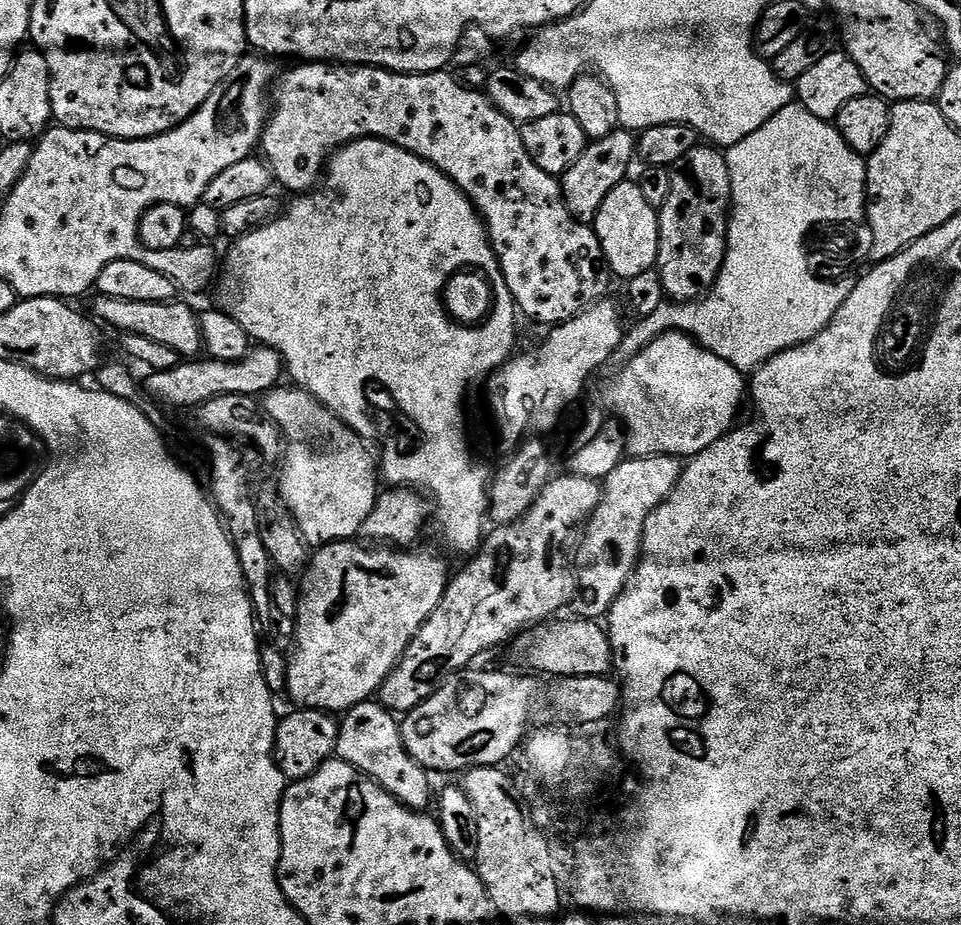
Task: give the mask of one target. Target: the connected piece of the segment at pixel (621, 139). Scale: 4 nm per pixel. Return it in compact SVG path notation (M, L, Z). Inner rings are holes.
M617 130L606 134L606 138L593 140L584 153L566 170L559 181L560 191L564 194L564 204L575 220L595 221L598 210L602 210L602 202L606 202L606 194L614 190L614 186L625 183L629 179L628 171L632 168L632 159L638 156L638 140L631 131Z

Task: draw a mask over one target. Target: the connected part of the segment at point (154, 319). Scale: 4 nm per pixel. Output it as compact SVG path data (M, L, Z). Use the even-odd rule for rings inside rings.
M97 295L92 308L96 311L95 319L101 325L109 324L117 328L120 334L142 334L150 342L159 342L161 346L170 346L181 358L196 358L201 355L200 317L188 304L181 302L130 302L122 298L110 298Z

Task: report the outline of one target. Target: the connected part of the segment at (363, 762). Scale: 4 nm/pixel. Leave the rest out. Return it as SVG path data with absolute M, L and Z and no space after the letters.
M375 699L363 700L358 706L343 713L339 726L336 747L336 756L339 759L345 760L368 779L385 788L406 808L424 810L433 803L434 788L432 792L432 784L428 781L430 773L427 768L414 762L414 758L410 758L402 742L401 721L393 713L382 707Z

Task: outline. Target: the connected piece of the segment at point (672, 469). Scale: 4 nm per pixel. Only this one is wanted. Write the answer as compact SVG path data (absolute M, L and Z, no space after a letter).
M641 456L639 458L625 458L620 465L602 481L602 499L592 516L586 521L583 529L584 541L576 552L576 564L580 567L579 583L583 591L579 593L574 608L577 608L579 615L585 620L599 621L607 617L612 604L624 593L628 582L640 562L640 554L644 546L644 527L654 510L662 506L668 495L674 490L682 471L682 464L674 456Z

